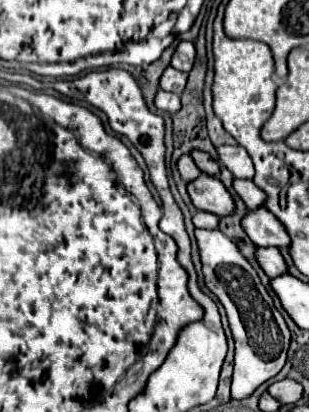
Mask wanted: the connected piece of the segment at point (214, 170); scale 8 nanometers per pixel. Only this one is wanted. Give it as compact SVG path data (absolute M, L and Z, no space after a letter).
M193 151L191 157L195 159L197 167L199 167L203 173L207 173L207 175L211 175L211 177L217 177L217 175L219 175L219 163L217 163L215 159L211 159L205 151Z

